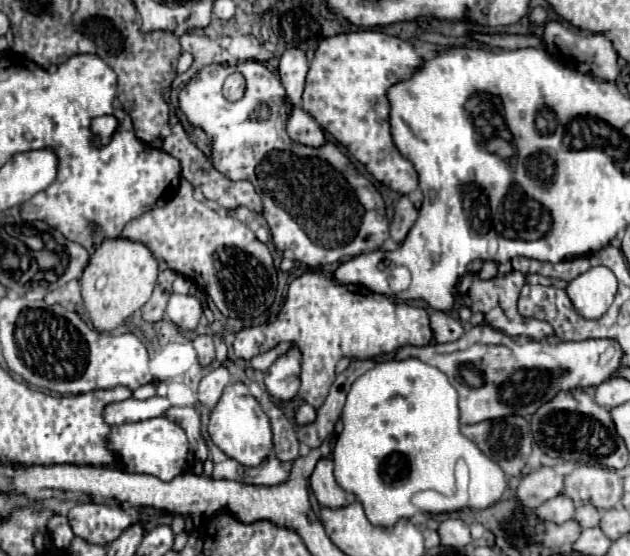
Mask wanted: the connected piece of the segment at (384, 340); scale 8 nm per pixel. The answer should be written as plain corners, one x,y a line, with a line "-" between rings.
303,273
297,277
287,291
287,299
283,309
279,311
277,319
271,325
259,325
259,327
249,327
241,329
235,337
233,349
235,355
241,359
253,359
255,355
263,353
263,347
275,347
281,341
289,341
301,351
301,387
299,387
299,397
319,409
329,393
329,387
335,379
335,365
341,357
349,359
373,359
385,353
391,353
393,349
405,347
405,345
429,345
433,341
433,329
429,325
429,313
423,307
407,305
407,303
397,303
397,299
387,297
387,295
377,295
371,293
363,285
337,285
333,279
327,279
321,273

